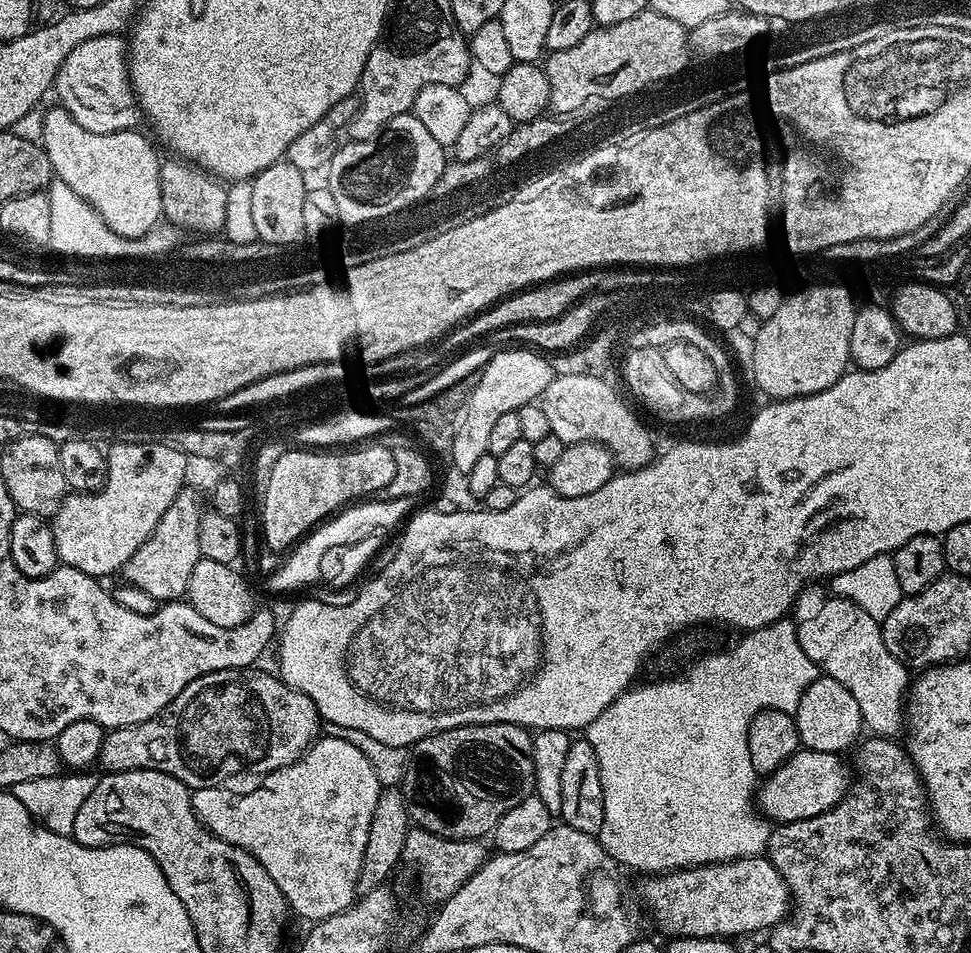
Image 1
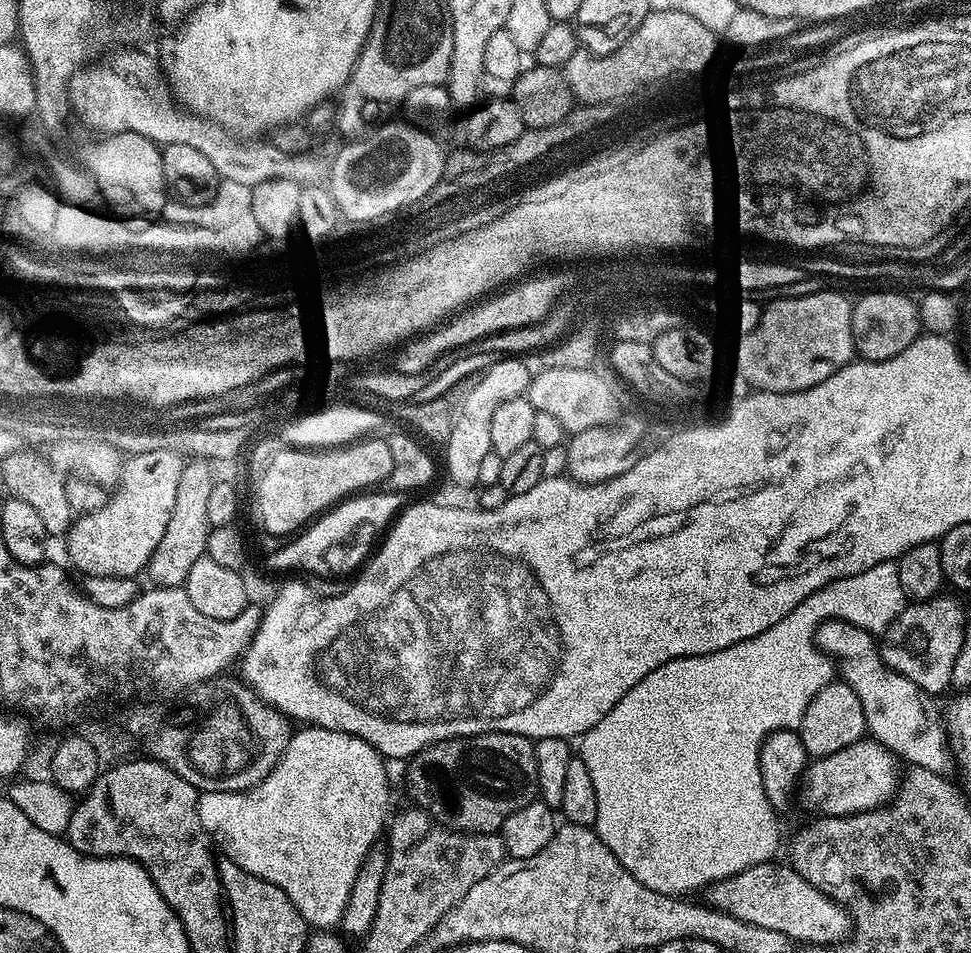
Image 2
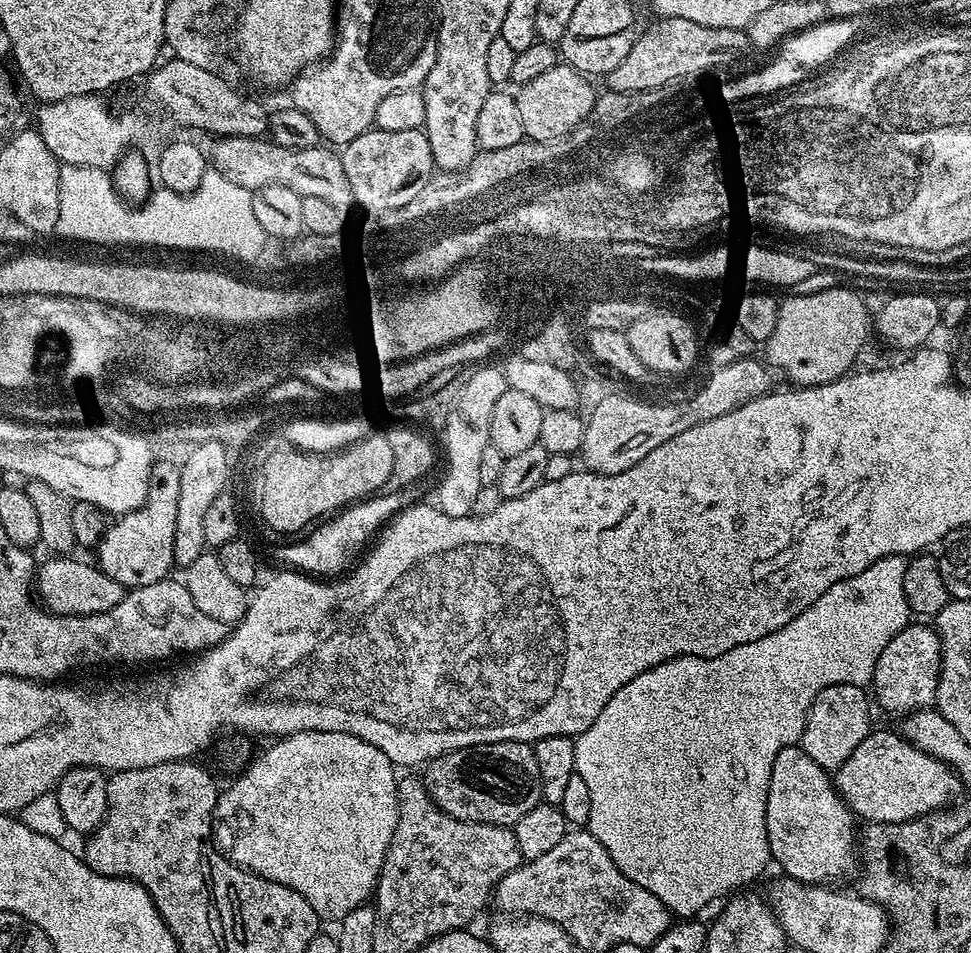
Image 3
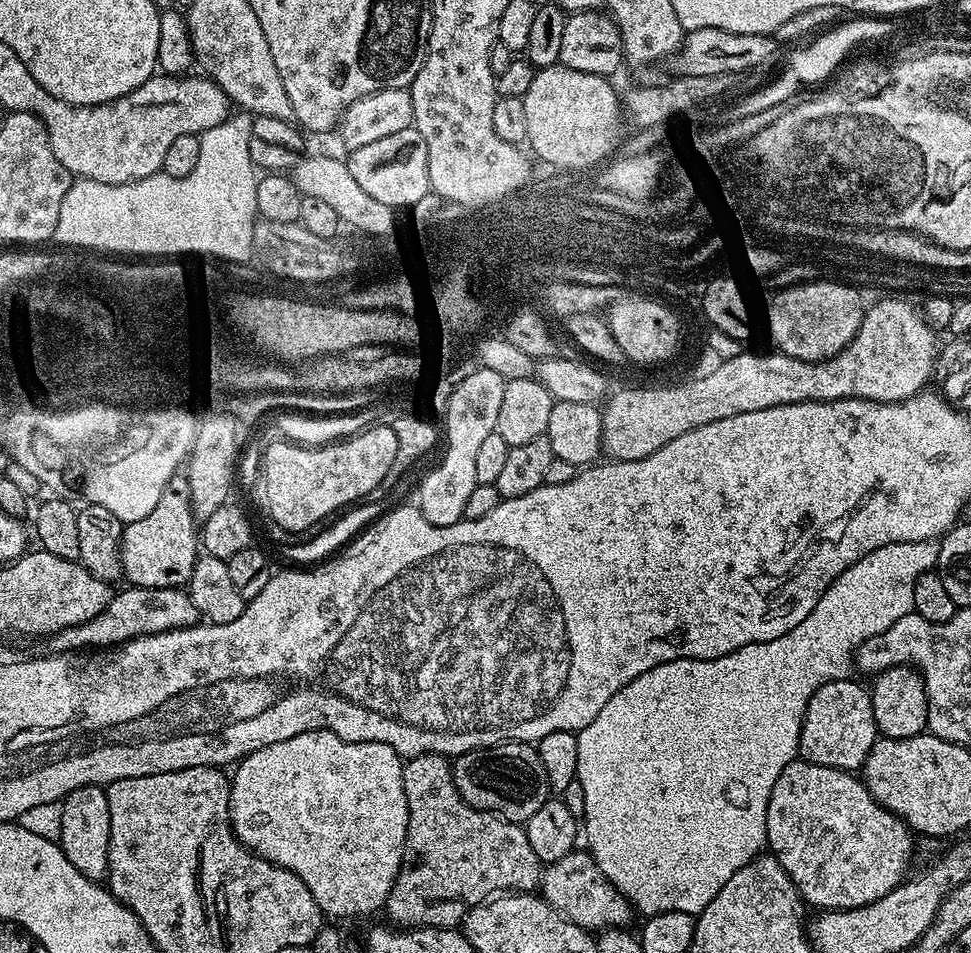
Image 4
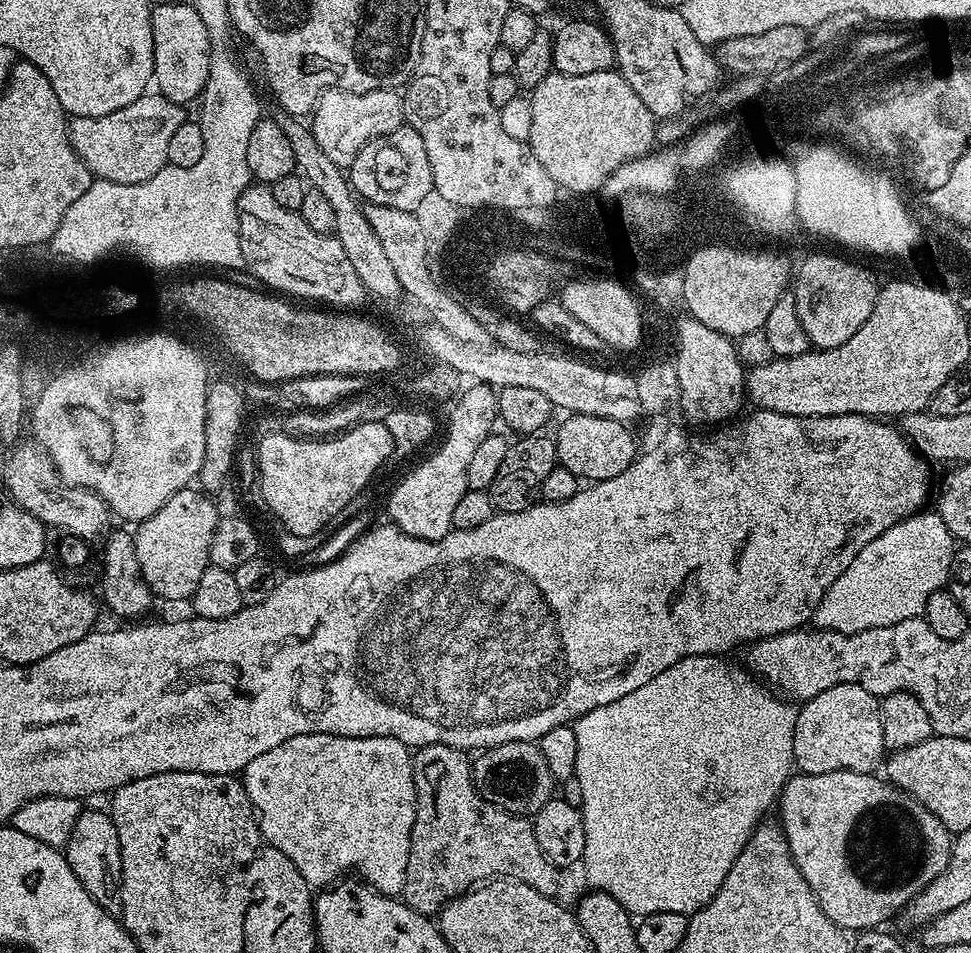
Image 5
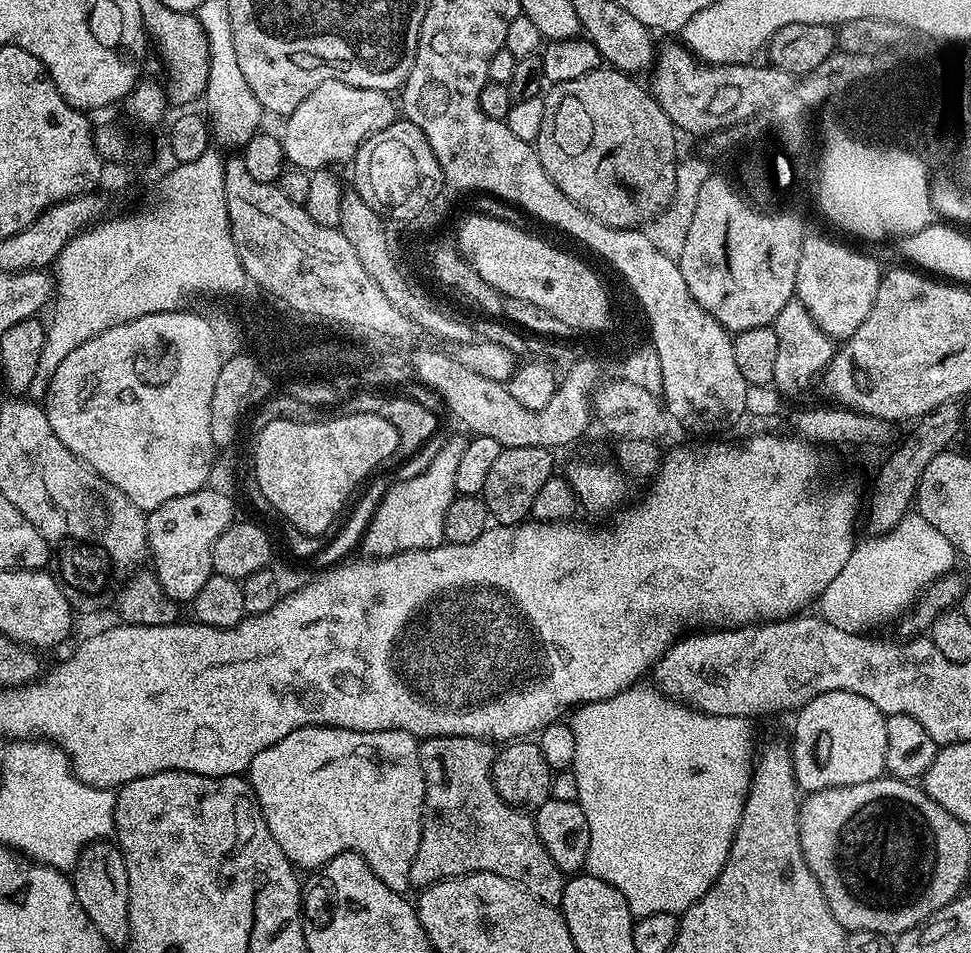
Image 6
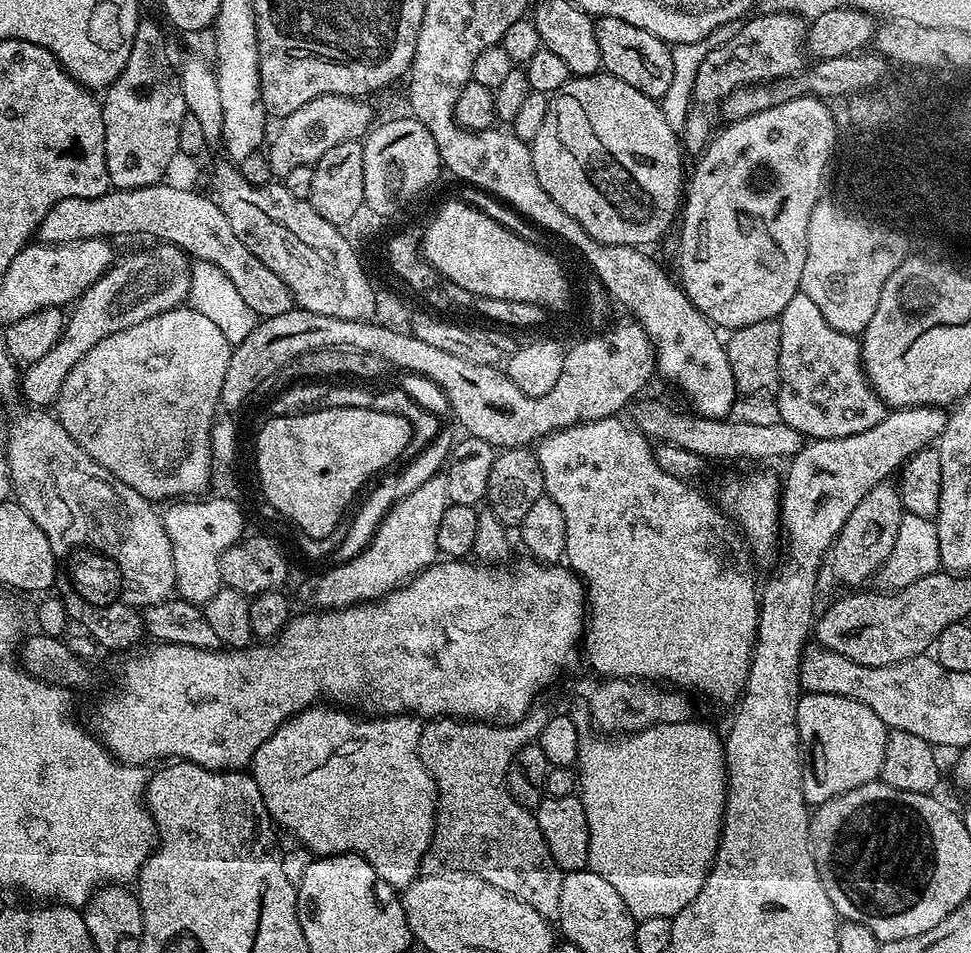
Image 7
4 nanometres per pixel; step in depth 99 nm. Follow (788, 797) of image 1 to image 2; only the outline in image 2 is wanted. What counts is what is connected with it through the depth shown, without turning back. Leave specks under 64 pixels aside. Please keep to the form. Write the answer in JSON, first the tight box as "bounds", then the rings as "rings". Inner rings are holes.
{"bounds":[798,738,902,817],"rings":[[[861,738],[850,746],[838,750],[829,756],[817,756],[804,769],[804,775],[798,785],[799,799],[804,799],[821,817],[853,816],[859,812],[869,812],[890,804],[896,795],[902,779],[902,764],[897,756],[871,738]]]}

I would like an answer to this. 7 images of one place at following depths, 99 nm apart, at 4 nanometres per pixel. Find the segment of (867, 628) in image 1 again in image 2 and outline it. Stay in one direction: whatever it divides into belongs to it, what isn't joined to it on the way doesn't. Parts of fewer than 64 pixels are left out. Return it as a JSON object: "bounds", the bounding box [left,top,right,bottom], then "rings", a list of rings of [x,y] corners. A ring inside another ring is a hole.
{"bounds":[816,620,954,774],"rings":[[[828,620],[816,631],[816,645],[827,656],[832,657],[838,665],[839,675],[843,683],[858,694],[858,702],[862,702],[862,714],[864,715],[864,727],[867,735],[877,740],[882,746],[894,753],[905,765],[922,770],[930,770],[941,774],[951,773],[954,768],[954,752],[950,747],[948,729],[942,708],[935,704],[933,697],[923,692],[910,678],[899,676],[886,666],[886,662],[880,656],[880,644],[873,633],[865,628],[858,628],[853,624],[847,624],[844,620]]]}

